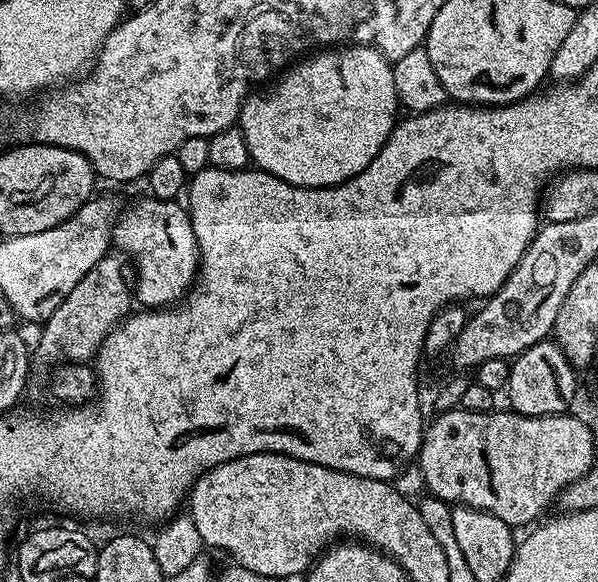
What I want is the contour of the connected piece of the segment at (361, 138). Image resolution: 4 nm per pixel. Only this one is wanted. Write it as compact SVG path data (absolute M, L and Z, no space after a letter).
M337 46L318 52L321 52L318 56L310 55L294 63L277 78L282 80L274 79L268 86L250 92L239 117L250 161L261 171L275 174L275 178L283 178L283 182L291 182L300 188L335 186L359 174L372 162L375 154L379 154L393 133L399 113L393 65L378 48Z

